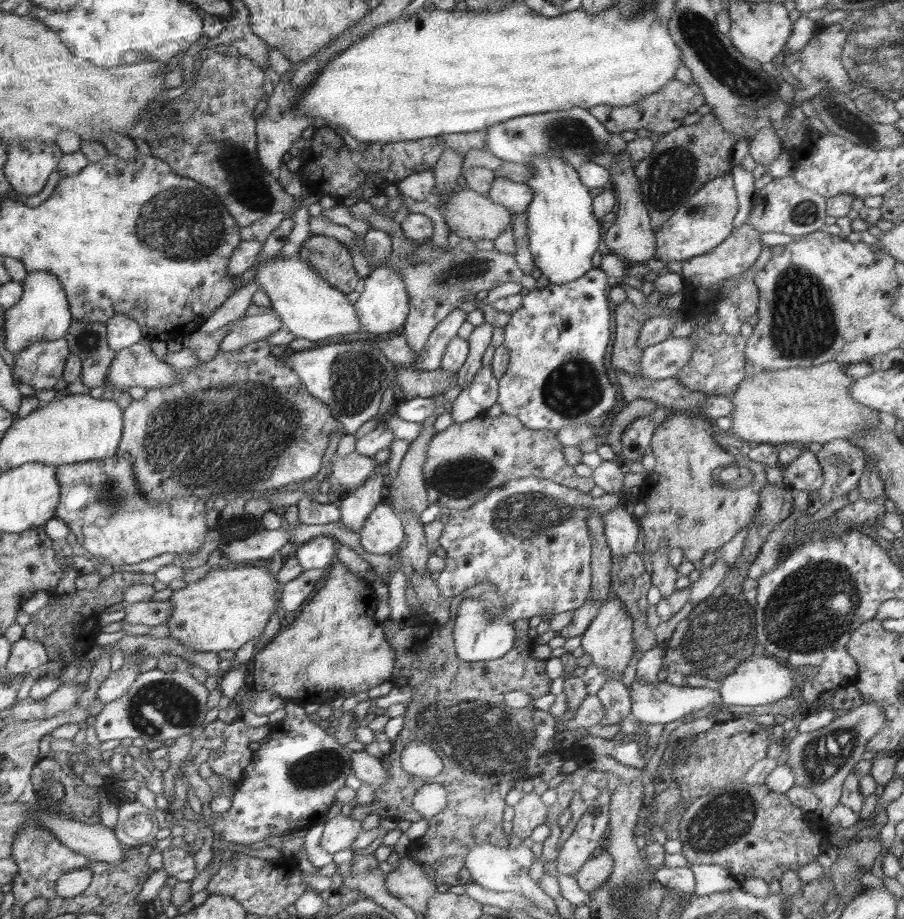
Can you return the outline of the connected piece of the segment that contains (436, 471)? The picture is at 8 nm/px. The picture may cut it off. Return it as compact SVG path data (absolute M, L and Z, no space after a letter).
M483 414L468 422L453 422L431 440L424 463L427 497L440 507L468 509L495 486L529 476L556 481L567 488L590 494L594 480L590 476L580 476L574 466L566 464L562 449L564 446L556 432L532 430L517 416Z

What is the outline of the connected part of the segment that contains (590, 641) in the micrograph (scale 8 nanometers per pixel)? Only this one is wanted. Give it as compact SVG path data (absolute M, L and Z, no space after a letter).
M606 600L600 606L598 614L584 631L581 646L586 654L592 656L593 664L604 673L620 674L626 670L632 658L636 658L635 620L628 612L622 600Z

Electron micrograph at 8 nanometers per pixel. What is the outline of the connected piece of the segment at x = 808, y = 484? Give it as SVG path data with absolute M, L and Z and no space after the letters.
M810 449L802 450L798 458L782 468L783 482L792 490L819 491L826 478L817 456Z

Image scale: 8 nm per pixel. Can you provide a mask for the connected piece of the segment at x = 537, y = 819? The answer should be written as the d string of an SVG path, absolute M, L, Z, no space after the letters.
M533 790L523 793L523 797L519 802L513 804L515 817L512 833L519 839L528 839L539 825L546 823L549 807L544 805L540 798L541 795Z

